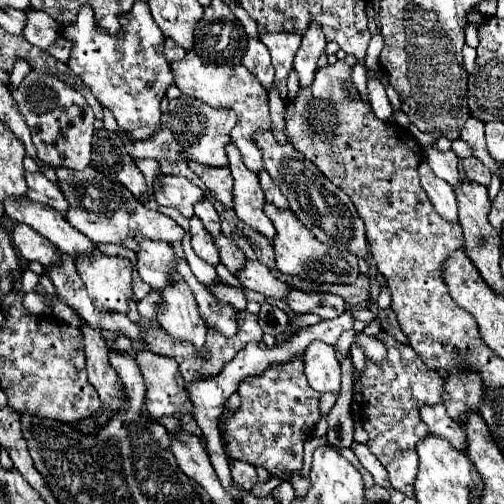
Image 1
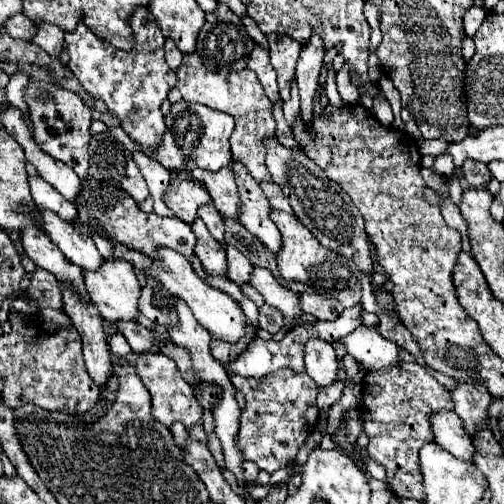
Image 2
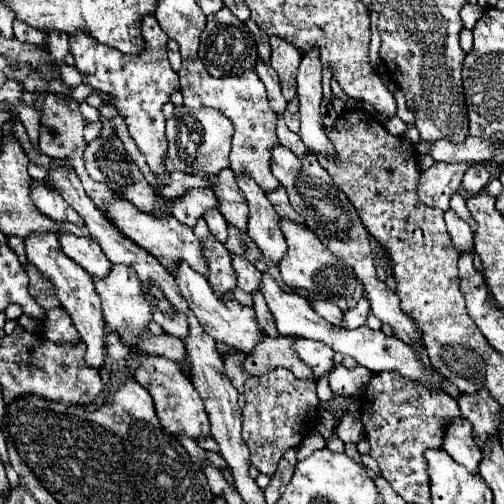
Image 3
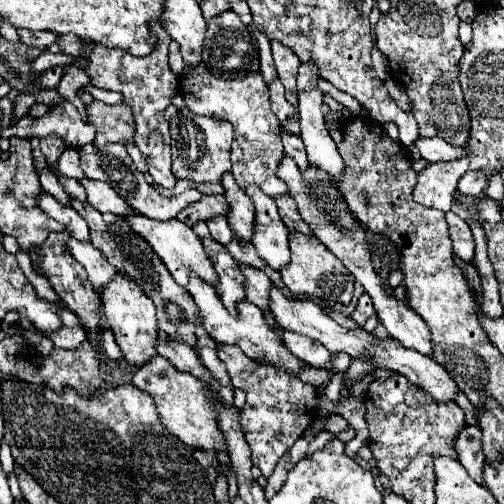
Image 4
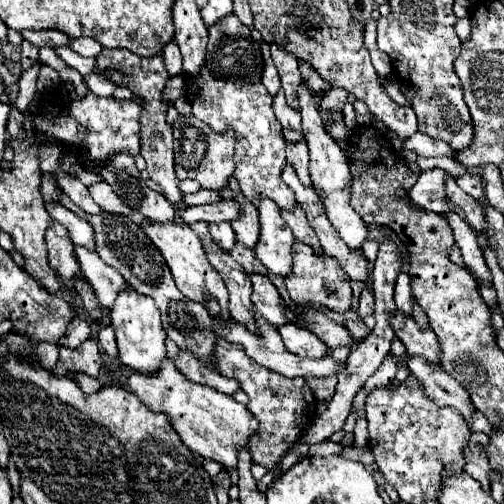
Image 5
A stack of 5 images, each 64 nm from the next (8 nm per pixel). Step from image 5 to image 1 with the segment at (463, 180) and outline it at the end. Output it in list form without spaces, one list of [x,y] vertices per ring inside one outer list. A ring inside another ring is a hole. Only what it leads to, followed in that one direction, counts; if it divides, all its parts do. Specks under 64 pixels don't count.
[[[464,158],[462,160],[462,170],[464,170],[466,180],[470,180],[470,182],[478,182],[482,186],[490,184],[492,174],[490,174],[490,170],[478,158]]]

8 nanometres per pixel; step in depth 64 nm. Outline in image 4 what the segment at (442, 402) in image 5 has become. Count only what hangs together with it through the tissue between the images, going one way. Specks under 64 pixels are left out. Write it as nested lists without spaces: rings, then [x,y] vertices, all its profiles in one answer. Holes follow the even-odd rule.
[[[394,340],[392,344],[384,344],[384,348],[372,348],[372,352],[376,352],[376,360],[380,360],[376,368],[390,368],[392,372],[406,376],[436,402],[454,402],[460,394],[458,384],[430,356],[412,352]]]

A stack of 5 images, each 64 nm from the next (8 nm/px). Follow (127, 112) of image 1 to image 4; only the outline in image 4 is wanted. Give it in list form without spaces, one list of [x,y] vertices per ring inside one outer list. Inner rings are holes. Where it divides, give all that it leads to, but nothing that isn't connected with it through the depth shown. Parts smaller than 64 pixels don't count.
[[[152,24],[152,32],[158,36],[158,46],[148,58],[136,58],[124,50],[110,50],[104,46],[98,46],[88,54],[90,66],[86,68],[86,74],[90,76],[92,84],[104,90],[116,90],[124,94],[124,104],[128,104],[134,110],[134,120],[136,120],[136,136],[134,142],[142,156],[148,162],[148,174],[152,180],[168,190],[174,188],[176,176],[170,170],[172,156],[170,156],[170,126],[168,120],[164,118],[166,108],[172,104],[172,96],[176,94],[178,78],[172,76],[168,68],[168,44],[170,44],[170,34],[158,26]]]

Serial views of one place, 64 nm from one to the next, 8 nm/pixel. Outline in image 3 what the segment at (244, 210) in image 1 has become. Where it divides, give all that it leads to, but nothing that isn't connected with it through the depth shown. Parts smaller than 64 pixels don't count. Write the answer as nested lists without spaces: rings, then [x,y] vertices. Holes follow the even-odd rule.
[[[238,176],[238,186],[250,204],[248,236],[262,250],[264,258],[278,264],[288,252],[284,232],[280,230],[280,216],[254,180],[248,180],[248,176]]]

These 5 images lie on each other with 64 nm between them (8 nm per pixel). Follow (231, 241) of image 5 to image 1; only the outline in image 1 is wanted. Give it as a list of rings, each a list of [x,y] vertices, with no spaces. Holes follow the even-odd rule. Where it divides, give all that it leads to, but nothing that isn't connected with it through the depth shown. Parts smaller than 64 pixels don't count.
[[[202,200],[200,204],[196,204],[194,214],[202,220],[204,228],[206,228],[212,236],[218,236],[218,234],[220,234],[220,218],[218,218],[218,212],[216,212],[216,208],[212,206],[210,200]]]

